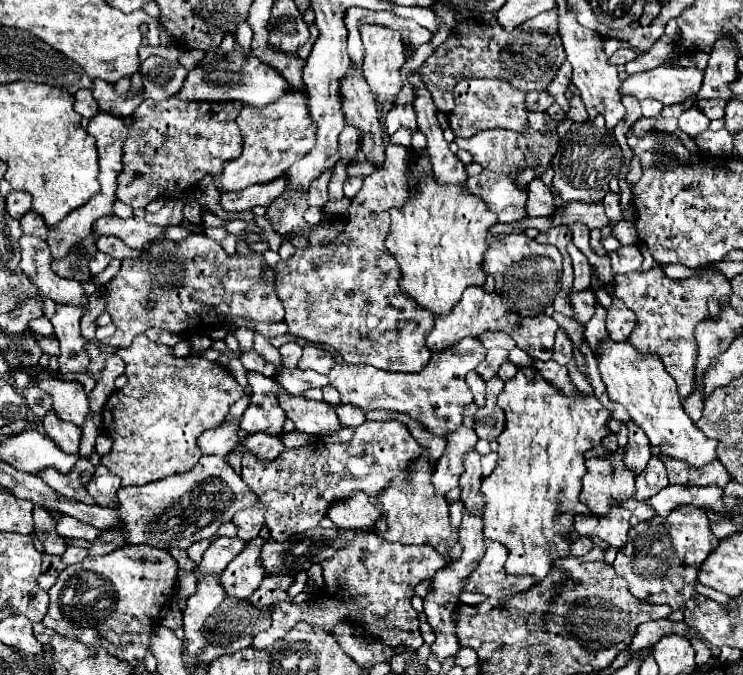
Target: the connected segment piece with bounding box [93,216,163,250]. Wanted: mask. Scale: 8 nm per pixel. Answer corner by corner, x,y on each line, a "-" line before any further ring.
103,216
93,224
93,232
97,234
113,234
119,240
123,240
131,248
143,248
147,242
159,238
163,228
149,226
145,218
119,218
119,216

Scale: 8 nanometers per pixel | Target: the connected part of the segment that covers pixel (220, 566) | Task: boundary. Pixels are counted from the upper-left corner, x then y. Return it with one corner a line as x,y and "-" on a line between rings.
217,536
217,538
211,542
211,546
205,550
205,554
203,554
199,572
195,572
197,578
205,576
207,572
221,574
221,572
227,568
227,564
229,564
239,552
243,552
245,546
247,546
247,542
241,540
241,538
237,538
237,536
235,536
235,538

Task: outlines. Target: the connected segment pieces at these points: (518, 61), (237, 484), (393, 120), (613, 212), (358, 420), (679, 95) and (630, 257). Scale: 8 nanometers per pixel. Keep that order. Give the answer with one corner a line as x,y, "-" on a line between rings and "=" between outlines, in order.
552,8
539,16
521,24
519,28
507,32
499,28
497,20
483,16
483,20
463,20
455,32
423,62
419,68
419,78
427,84
433,102
439,112
449,114
453,110
453,86
465,78
499,78
521,80
519,88
547,88
553,82
557,70
565,62
565,52
561,36
557,34
559,12
=
201,456
197,466
189,472
167,476
163,480
119,488
117,492
119,528
107,532
119,532
129,544
153,544
155,548
189,548
199,540
209,540
217,534
223,522
229,522
235,512
251,508
257,496
243,484
241,476
219,456
=
403,104
403,106
393,106
393,110
387,114
385,118
385,132
389,136
393,136
397,130
407,128
411,132
417,132
417,124
415,124
415,110
413,104
=
609,192
605,198
603,198
603,206
605,206
605,214
611,222
611,228
621,220
621,212
619,212
619,200
621,200
621,192
=
337,404
335,410
337,410
337,416
339,416
343,426
357,428
357,426
361,426
365,422
365,412
361,408
351,406
351,404
=
687,58
667,60
649,72
633,74
621,84
621,94
631,94
637,100
653,98
669,104
681,104
687,98
695,98
703,82
703,72
697,70
=
621,246
619,250
609,252
609,258
611,258
611,266
615,274
637,272
643,262
643,254
639,252
637,246

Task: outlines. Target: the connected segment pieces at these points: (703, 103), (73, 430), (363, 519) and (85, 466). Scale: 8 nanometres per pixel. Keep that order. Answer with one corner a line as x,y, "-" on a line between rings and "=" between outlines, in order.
695,100
695,106
697,106
709,120
717,120
717,118
723,118
727,100
=
53,408
43,416
43,428
51,440
55,440
65,452
77,454
79,450
79,440
81,440
81,430
75,424
67,424
59,420
53,412
=
357,492
351,498
337,500
327,516
339,526
339,528
373,528
375,522
383,516
379,508
371,502
371,498
363,492
=
79,456
75,468
67,474
55,472
55,468
45,468
43,472
37,472
37,476
45,484
49,484
55,492
85,504
95,504
95,500
91,500
91,496
85,490
85,484
93,478
93,474
95,474
95,466
91,464
91,458
87,456

